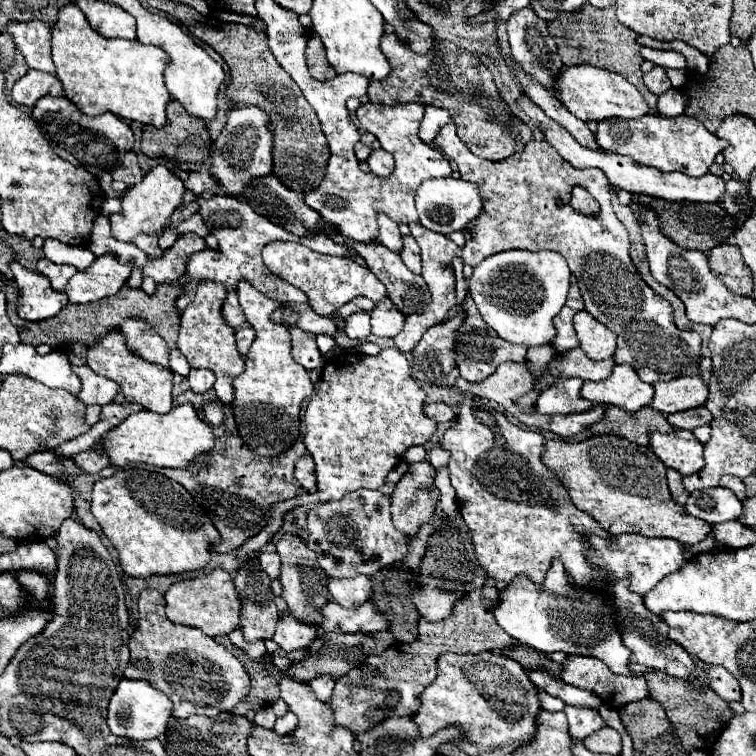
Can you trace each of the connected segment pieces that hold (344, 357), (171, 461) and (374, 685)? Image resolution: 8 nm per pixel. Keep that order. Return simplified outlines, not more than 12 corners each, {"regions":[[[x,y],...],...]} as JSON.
{"regions":[[[398,349],[330,357],[304,413],[318,491],[272,507],[384,487],[438,423]],[[192,403],[140,411],[94,449],[112,465],[182,469],[214,451]],[[492,577],[414,643],[350,671],[332,695],[336,727],[354,735],[414,715],[440,653],[514,647],[496,623]]]}

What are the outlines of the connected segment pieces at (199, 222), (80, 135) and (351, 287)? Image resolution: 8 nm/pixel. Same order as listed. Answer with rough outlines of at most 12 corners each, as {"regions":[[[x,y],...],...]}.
{"regions":[[[196,213],[178,227],[178,233],[208,235],[202,215]],[[44,95],[32,117],[56,155],[94,177],[134,145],[112,113]],[[268,243],[272,273],[332,315],[358,295],[386,297],[360,263],[300,243]]]}

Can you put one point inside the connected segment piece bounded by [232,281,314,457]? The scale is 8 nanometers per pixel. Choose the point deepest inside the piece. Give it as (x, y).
(268, 394)

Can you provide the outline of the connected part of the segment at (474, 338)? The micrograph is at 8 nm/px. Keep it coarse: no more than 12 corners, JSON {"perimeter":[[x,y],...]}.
{"perimeter":[[469,293],[456,353],[460,375],[480,381],[504,361],[526,361],[526,345],[492,331]]}

